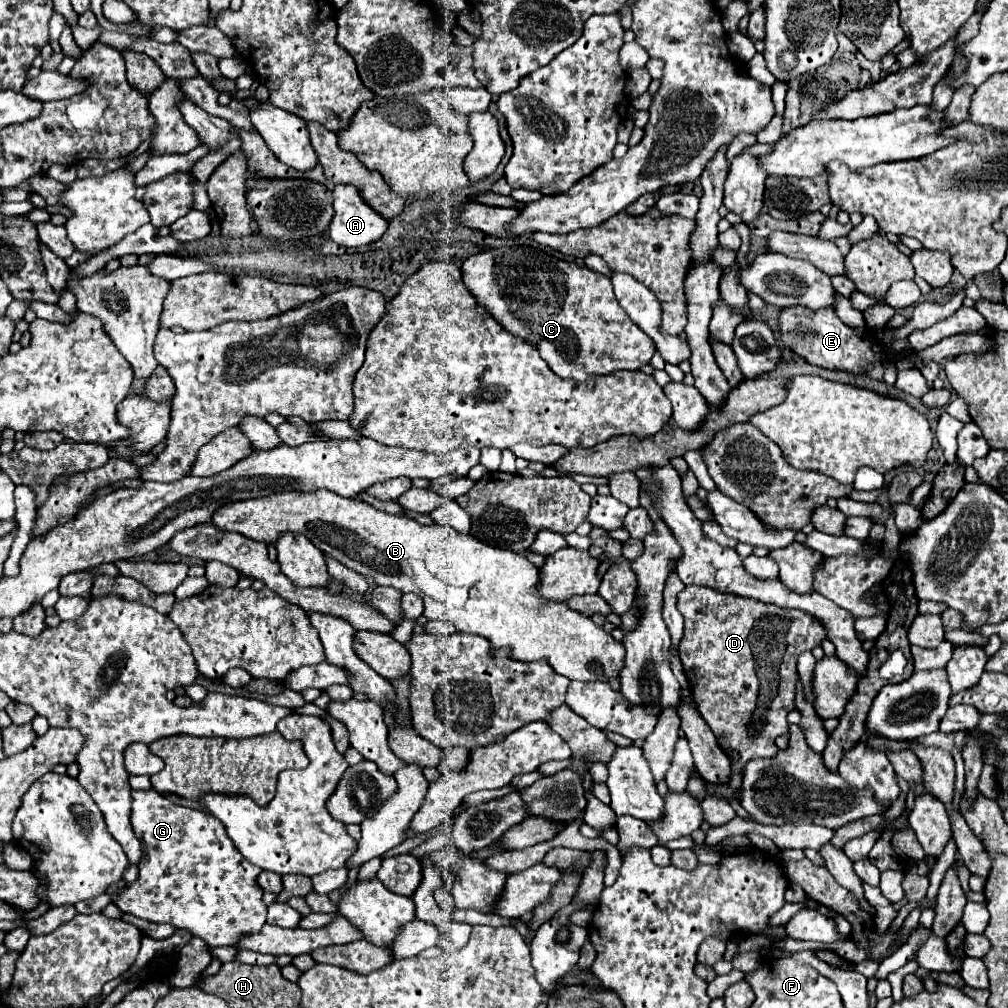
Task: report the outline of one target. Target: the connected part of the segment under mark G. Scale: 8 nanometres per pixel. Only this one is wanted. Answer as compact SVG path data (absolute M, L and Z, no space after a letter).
M156 790L132 792L132 828L142 842L142 860L138 864L138 880L122 890L122 902L126 902L126 914L156 922L186 928L194 936L206 940L208 946L232 946L238 936L258 932L266 924L266 906L262 902L262 888L256 878L262 870L246 862L238 854L234 842L230 842L222 822L202 810L178 806L166 800Z

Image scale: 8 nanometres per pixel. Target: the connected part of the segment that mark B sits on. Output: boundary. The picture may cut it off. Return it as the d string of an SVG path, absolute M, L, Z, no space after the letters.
M316 490L316 492L282 492L282 494L272 494L272 496L264 496L264 498L256 498L256 500L238 500L238 502L228 502L224 506L220 506L210 522L220 528L220 530L228 530L228 532L240 532L252 540L258 540L258 542L266 542L266 544L274 544L282 534L286 532L292 532L292 534L304 534L316 548L320 548L324 554L330 554L332 558L336 558L338 562L342 562L344 566L356 570L358 574L364 574L368 578L372 578L376 584L380 586L392 586L400 592L414 592L418 594L422 600L424 600L424 616L428 620L446 620L450 624L454 624L458 628L458 632L464 632L464 634L480 634L484 638L490 640L490 644L494 648L512 648L512 658L516 660L524 660L524 662L530 662L530 660L542 660L546 658L550 662L550 666L570 678L570 680L600 680L600 676L604 678L618 678L618 672L622 670L624 666L624 646L622 642L614 640L610 634L606 634L600 626L596 626L588 616L584 614L578 614L574 610L570 610L566 604L558 604L558 602L544 602L540 600L536 594L534 594L534 586L538 582L538 568L534 564L530 564L522 554L516 554L516 552L510 552L510 550L500 550L500 548L492 548L480 540L476 540L474 536L470 534L458 534L454 528L450 526L424 526L408 516L392 516L392 514L386 514L382 510L376 510L374 506L370 506L368 502L362 502L362 500L356 500L356 498L342 498L330 490Z

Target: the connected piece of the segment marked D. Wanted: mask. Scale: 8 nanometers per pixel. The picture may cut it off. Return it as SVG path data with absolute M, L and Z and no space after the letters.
M686 586L678 594L678 610L684 616L684 636L680 640L678 652L690 682L690 692L702 718L720 740L724 750L736 750L738 760L732 762L730 782L726 786L706 786L708 794L718 796L732 804L736 814L745 820L751 820L742 808L738 794L742 790L742 772L744 764L756 758L776 756L778 746L776 738L788 732L788 714L796 708L796 682L798 682L798 654L808 652L820 646L828 638L822 622L810 618L810 614L800 610L788 610L774 604L762 604L758 600L742 598L736 594L724 594L706 586Z

